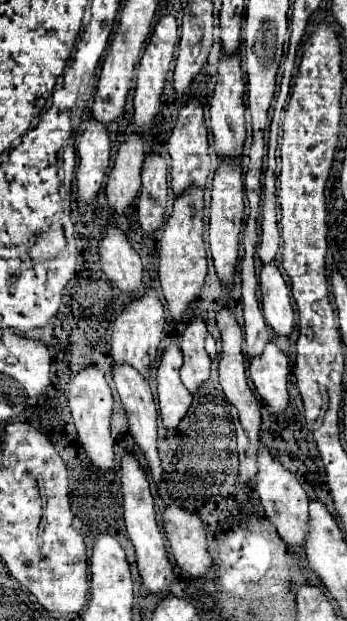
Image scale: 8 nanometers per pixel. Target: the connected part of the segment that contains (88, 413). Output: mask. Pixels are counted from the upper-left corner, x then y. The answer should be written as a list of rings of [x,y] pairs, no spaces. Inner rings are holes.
[[[92,366],[78,372],[68,388],[68,406],[74,418],[74,426],[88,460],[104,474],[114,472],[114,446],[110,434],[110,416],[112,416],[112,392],[104,380],[104,374]]]

